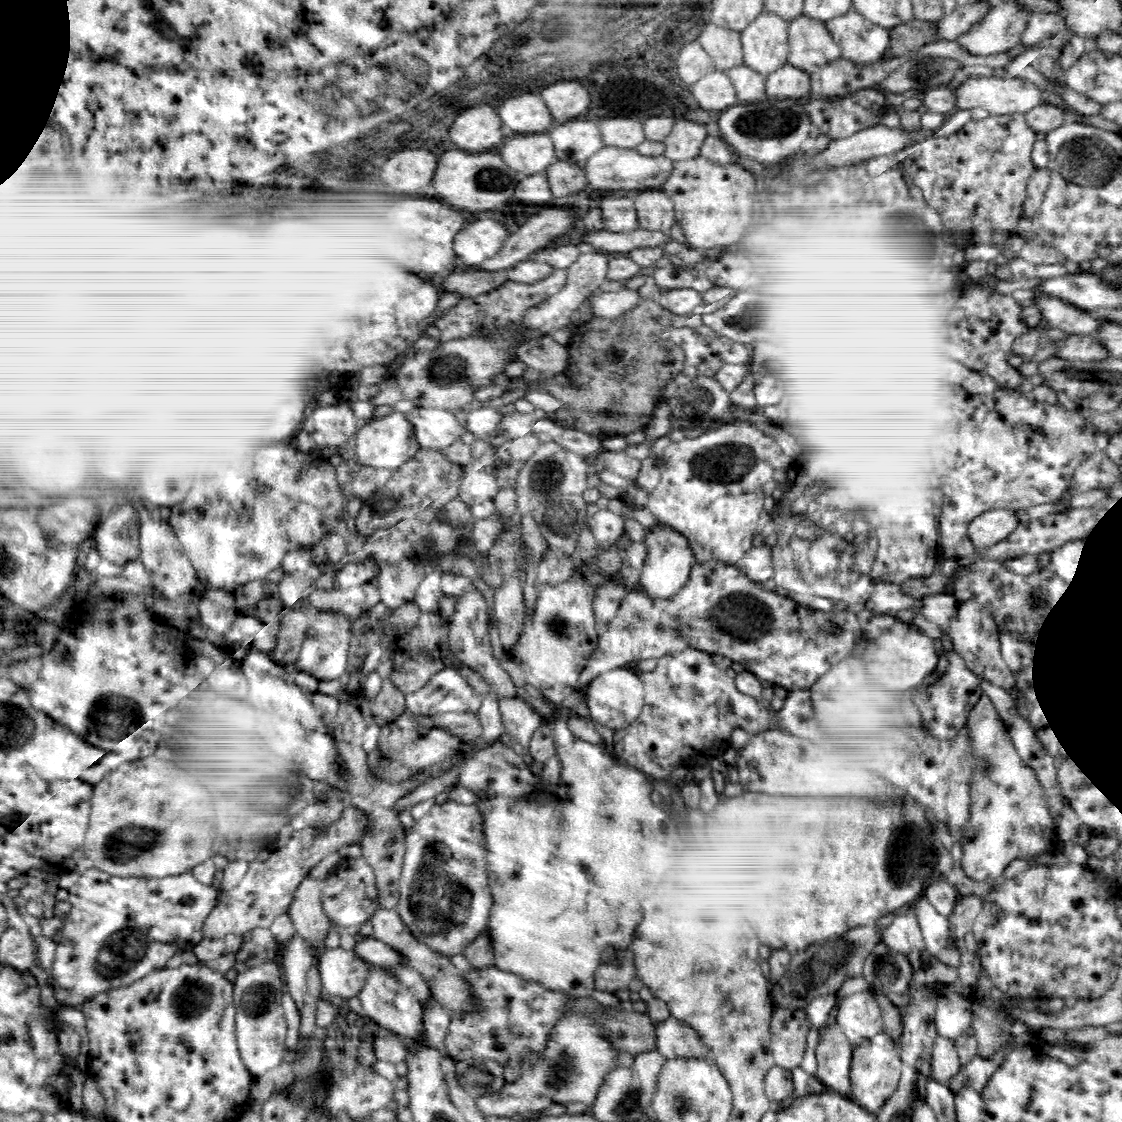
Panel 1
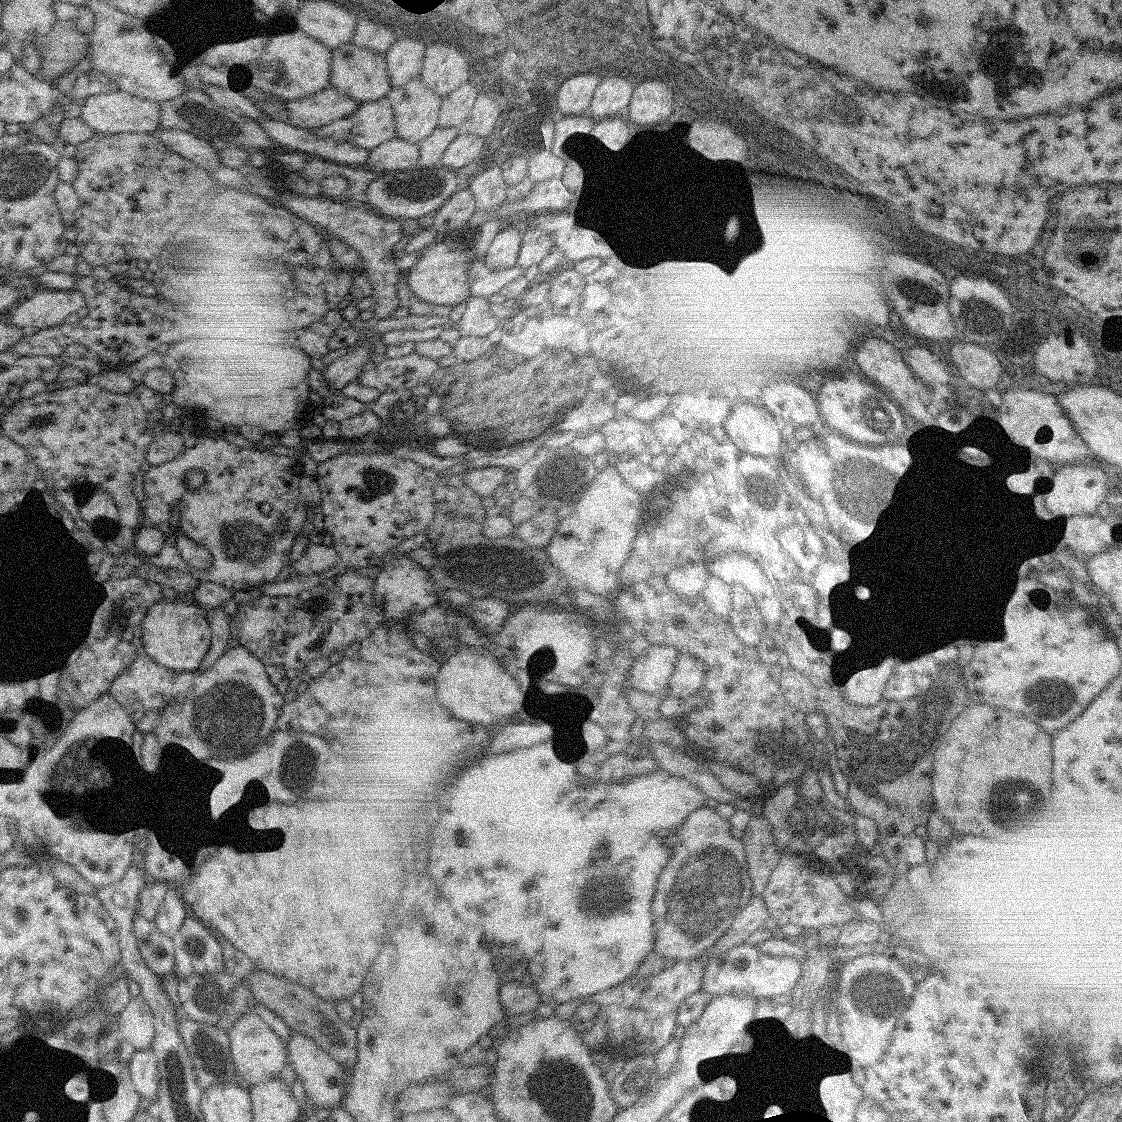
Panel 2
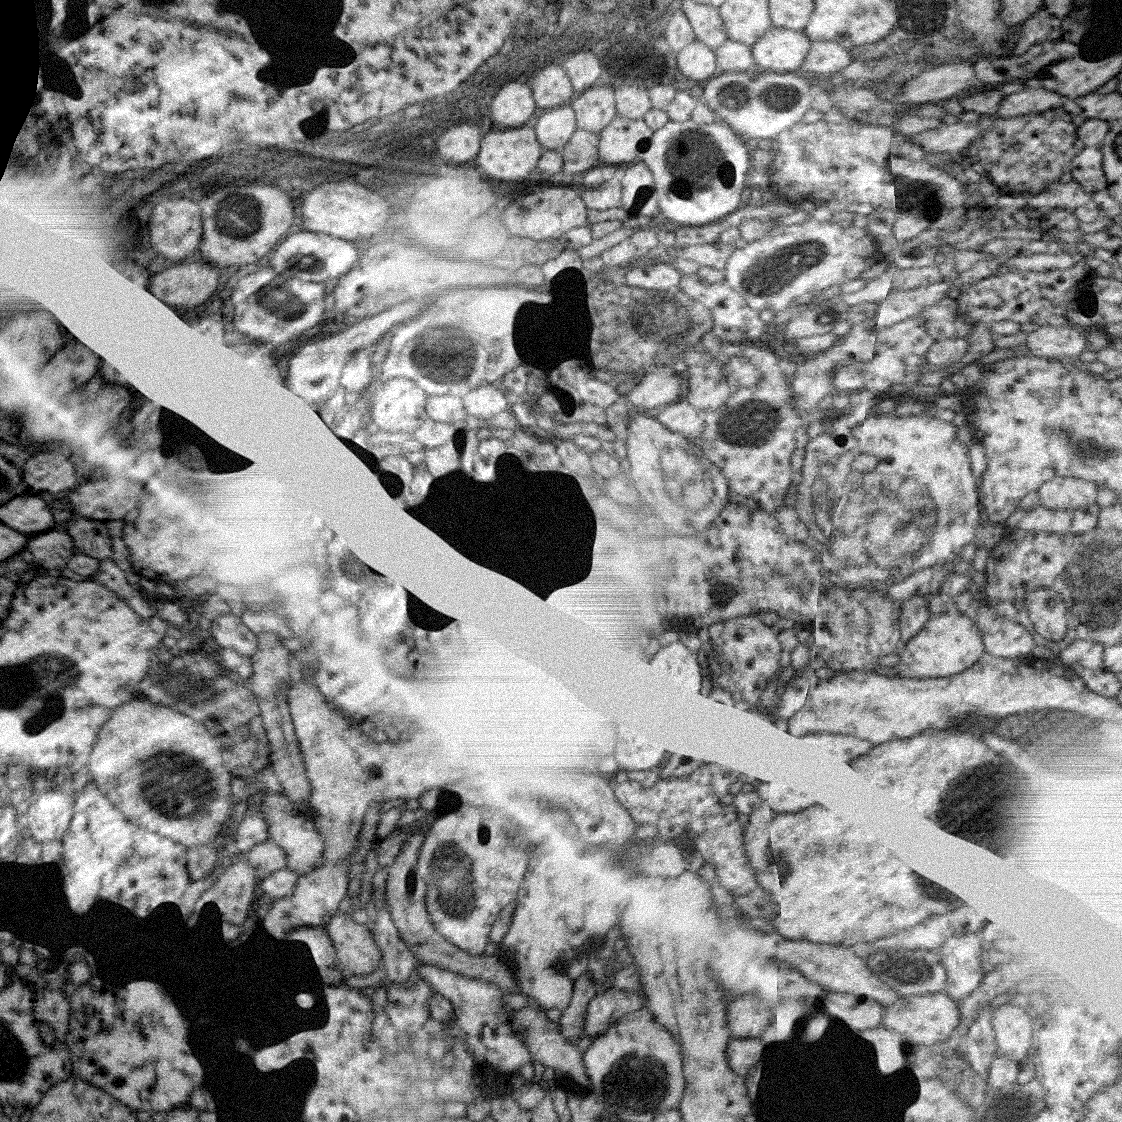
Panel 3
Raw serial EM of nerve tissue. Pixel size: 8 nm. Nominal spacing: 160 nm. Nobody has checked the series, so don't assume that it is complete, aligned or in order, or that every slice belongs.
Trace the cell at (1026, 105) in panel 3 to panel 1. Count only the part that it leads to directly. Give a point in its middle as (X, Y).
(982, 91)

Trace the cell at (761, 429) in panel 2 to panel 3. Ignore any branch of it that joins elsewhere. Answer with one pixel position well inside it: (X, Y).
(399, 405)

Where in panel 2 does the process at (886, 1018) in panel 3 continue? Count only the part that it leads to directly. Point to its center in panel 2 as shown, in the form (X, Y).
(258, 1053)

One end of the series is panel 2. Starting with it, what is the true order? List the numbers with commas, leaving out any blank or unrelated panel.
2, 1, 3

